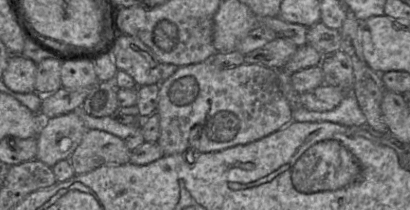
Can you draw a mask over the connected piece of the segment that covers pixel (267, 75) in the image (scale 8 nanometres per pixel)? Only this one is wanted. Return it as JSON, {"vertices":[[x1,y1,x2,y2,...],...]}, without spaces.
{"vertices":[[210,60,180,66,159,84,156,113,160,119,157,143,164,155,216,152,261,139,293,121,292,109,283,95,277,69,243,63,232,68,218,68]]}

